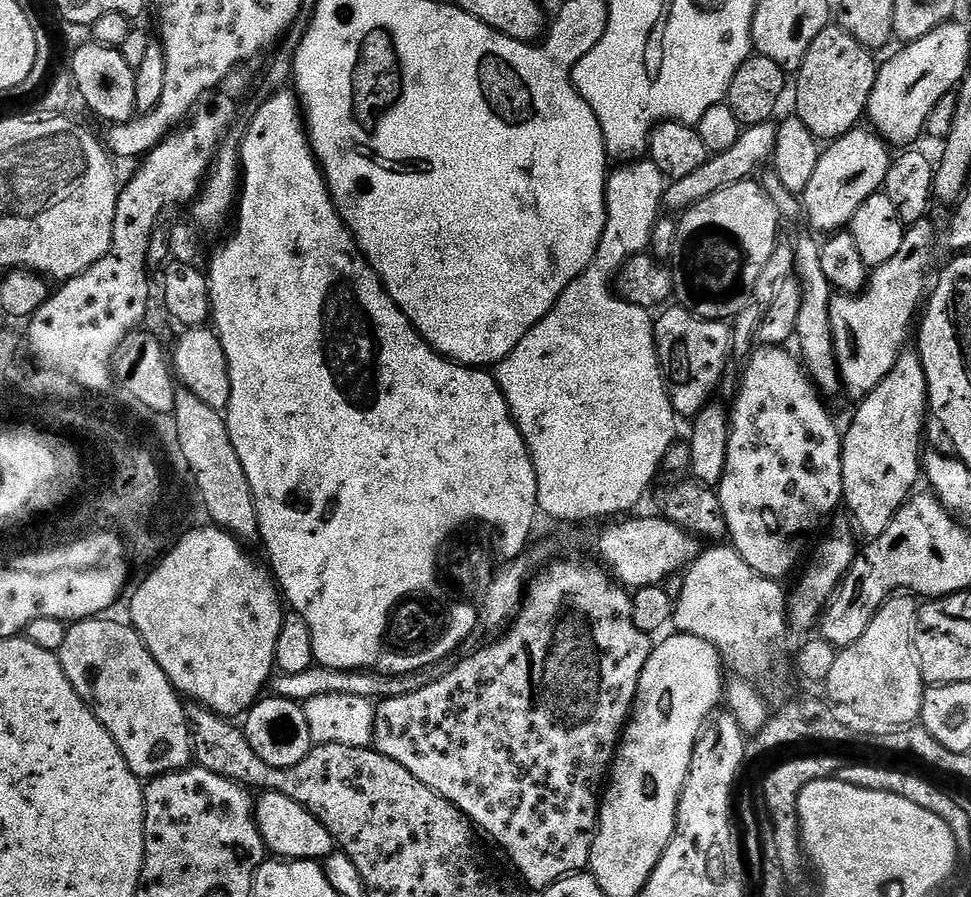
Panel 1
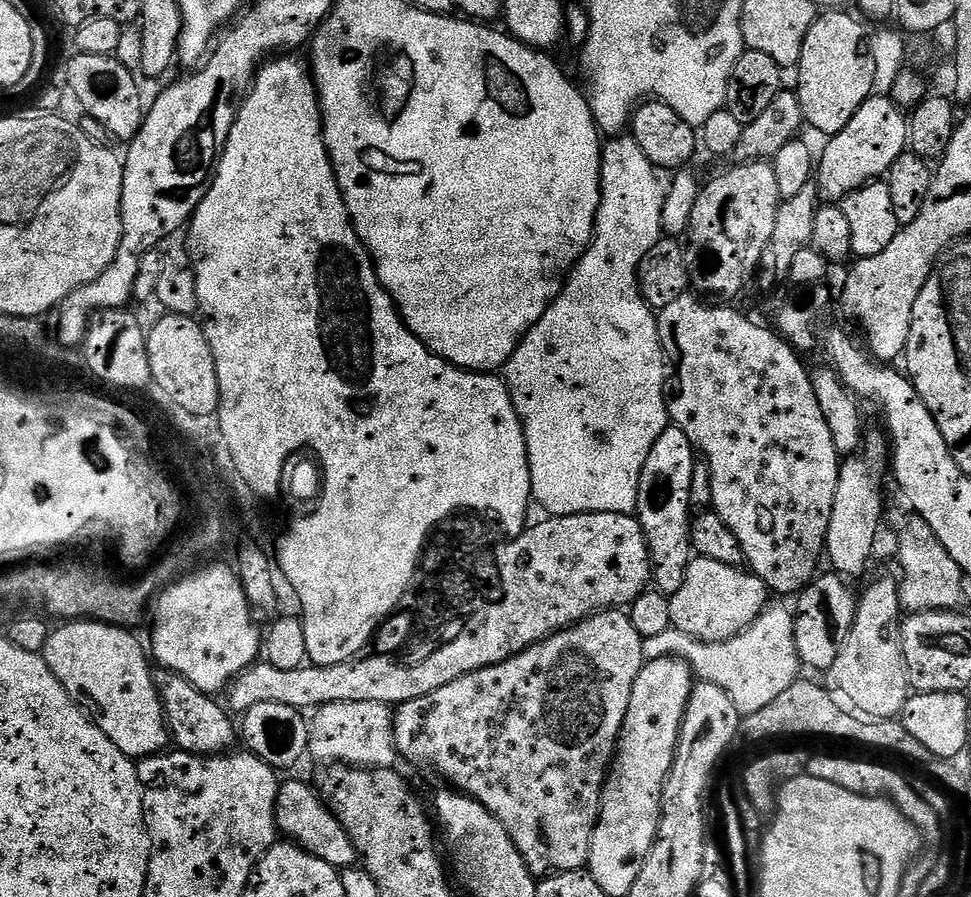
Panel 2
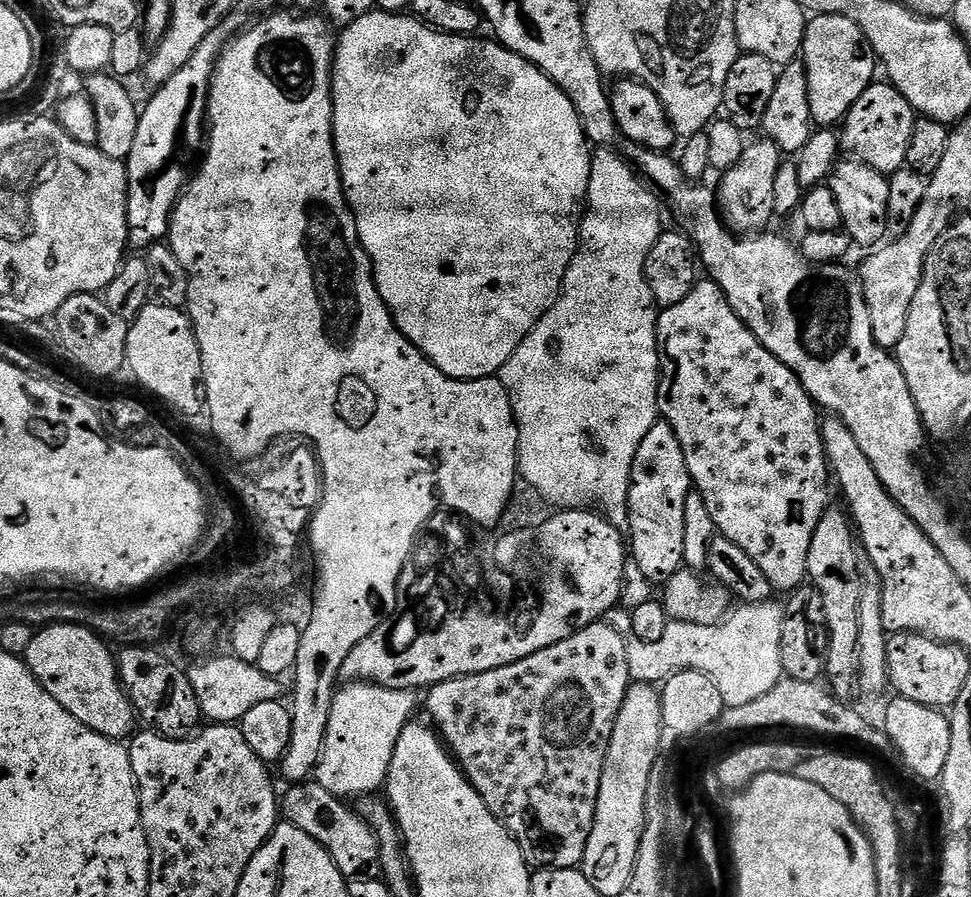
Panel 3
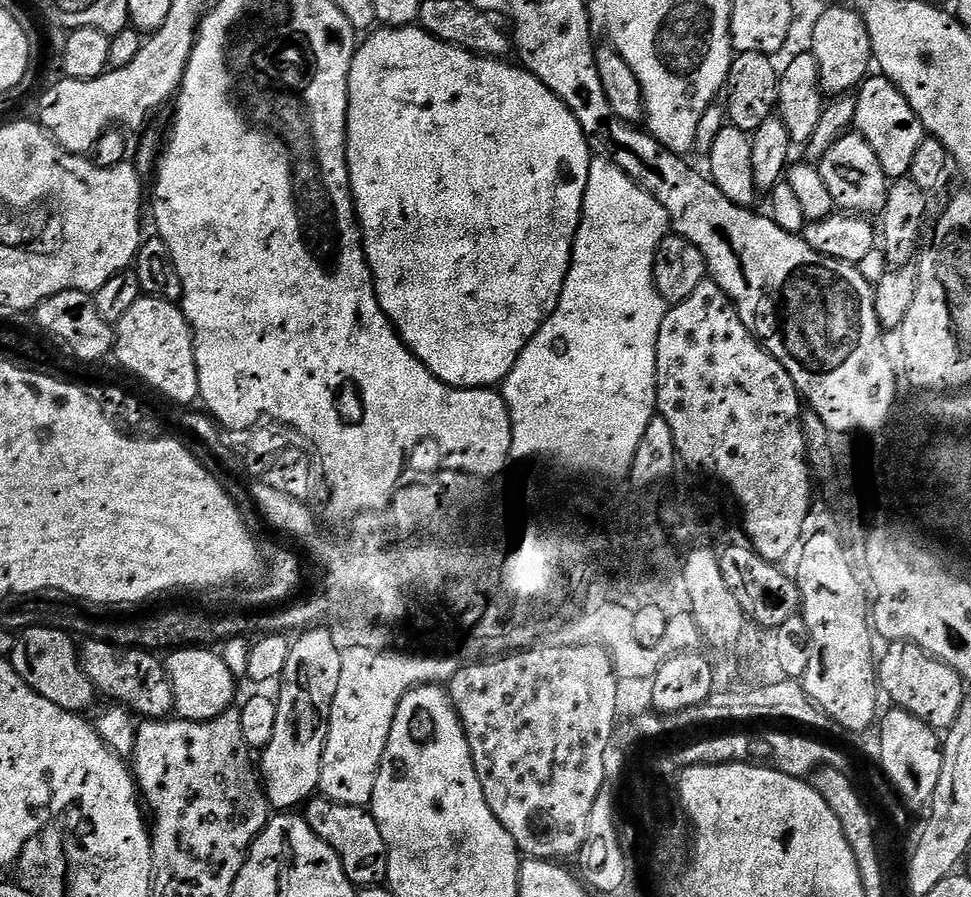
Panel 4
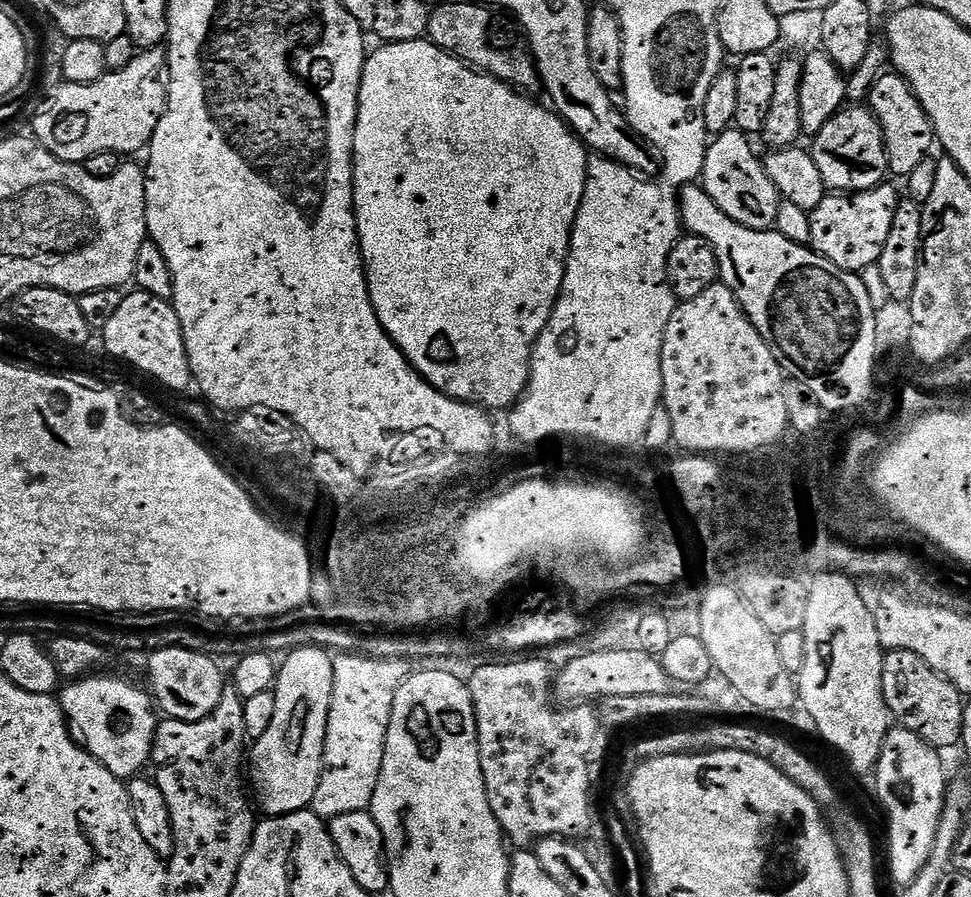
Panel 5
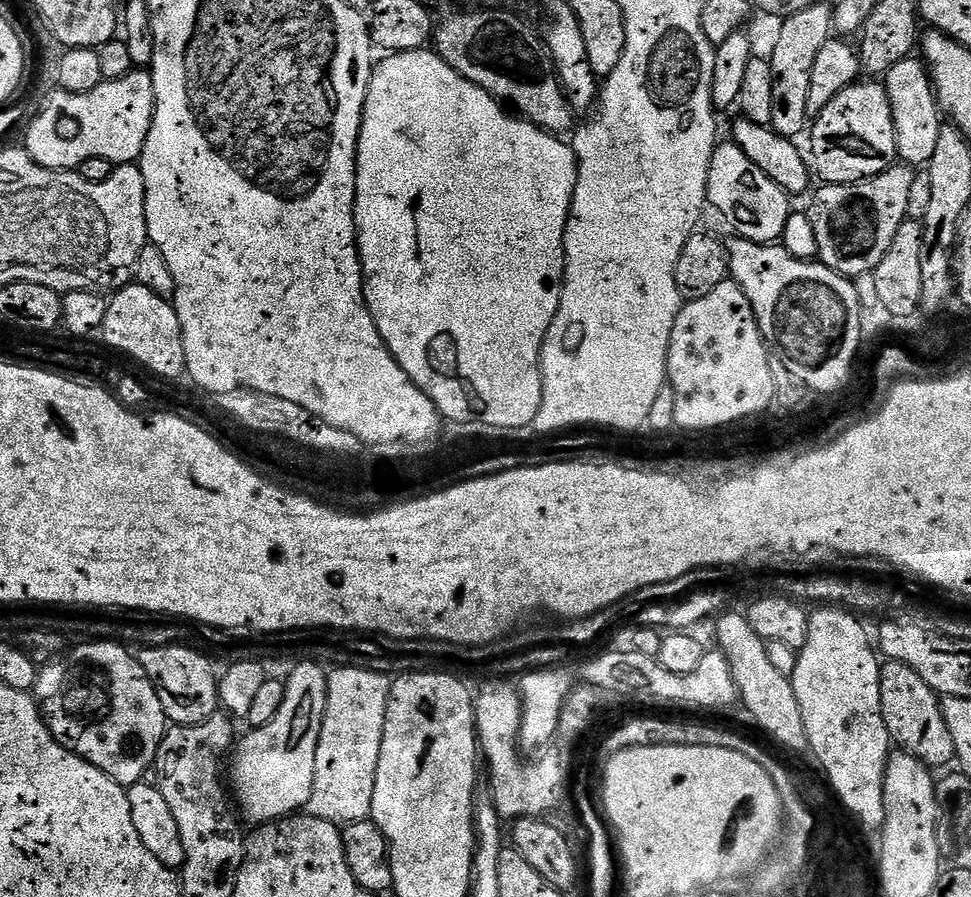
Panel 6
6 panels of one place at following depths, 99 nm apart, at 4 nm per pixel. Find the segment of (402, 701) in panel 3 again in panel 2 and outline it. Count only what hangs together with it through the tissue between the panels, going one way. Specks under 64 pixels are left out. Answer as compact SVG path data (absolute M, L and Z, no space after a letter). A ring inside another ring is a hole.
M334 702L315 709L308 726L307 755L321 765L351 764L354 768L391 768L398 753L392 733L393 709L378 702Z

